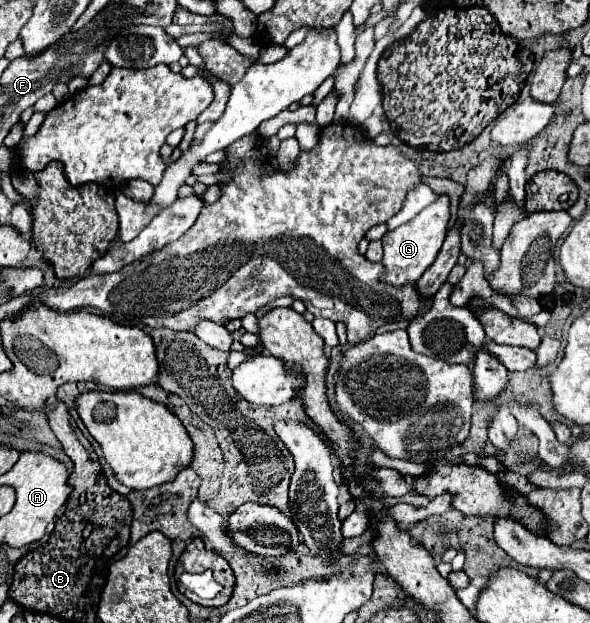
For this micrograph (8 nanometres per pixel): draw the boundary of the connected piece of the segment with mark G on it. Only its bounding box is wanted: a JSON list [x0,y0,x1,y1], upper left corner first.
[382,194,450,286]

